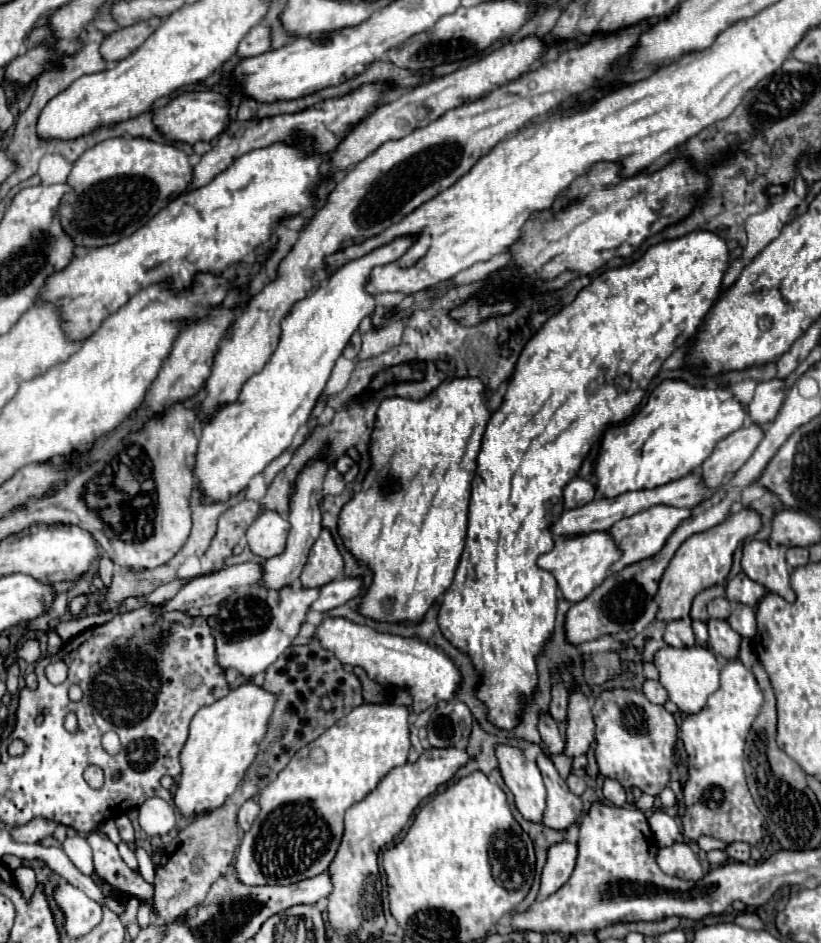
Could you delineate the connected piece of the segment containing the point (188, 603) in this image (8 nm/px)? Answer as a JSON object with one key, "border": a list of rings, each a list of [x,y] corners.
{"border":[[[246,562],[246,564],[238,564],[238,566],[226,566],[222,570],[216,570],[212,574],[206,574],[206,576],[198,576],[190,582],[186,582],[178,592],[176,596],[172,596],[170,600],[162,602],[156,606],[158,612],[190,612],[193,615],[203,616],[208,620],[218,610],[218,602],[222,602],[226,596],[230,596],[236,588],[242,588],[242,586],[256,586],[260,582],[260,564],[256,562]]]}

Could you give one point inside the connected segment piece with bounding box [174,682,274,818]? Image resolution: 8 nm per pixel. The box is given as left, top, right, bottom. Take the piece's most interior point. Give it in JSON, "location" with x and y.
{"location":[223,741]}

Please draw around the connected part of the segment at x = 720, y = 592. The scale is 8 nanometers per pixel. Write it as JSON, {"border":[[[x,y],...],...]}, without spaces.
{"border":[[[716,584],[716,586],[710,586],[706,590],[702,590],[694,602],[692,602],[692,610],[690,610],[690,616],[692,620],[702,620],[702,622],[708,622],[708,614],[706,614],[706,606],[710,600],[718,598],[718,596],[724,596],[724,584]]]}

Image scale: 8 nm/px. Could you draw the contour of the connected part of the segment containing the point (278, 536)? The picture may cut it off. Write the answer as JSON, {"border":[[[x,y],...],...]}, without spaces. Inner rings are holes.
{"border":[[[262,512],[246,532],[248,546],[258,558],[272,558],[282,554],[286,548],[286,538],[290,532],[290,522],[278,512]]]}

